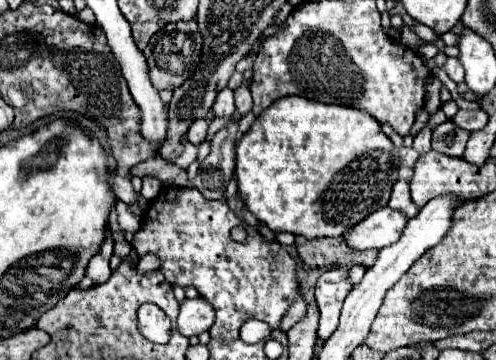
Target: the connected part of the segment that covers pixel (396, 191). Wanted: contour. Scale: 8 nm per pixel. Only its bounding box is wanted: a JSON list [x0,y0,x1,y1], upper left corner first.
[388,180,420,220]

